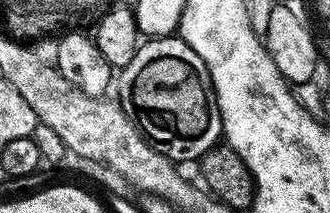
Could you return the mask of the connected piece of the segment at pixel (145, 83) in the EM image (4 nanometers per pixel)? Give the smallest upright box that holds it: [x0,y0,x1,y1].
[119,36,222,163]

